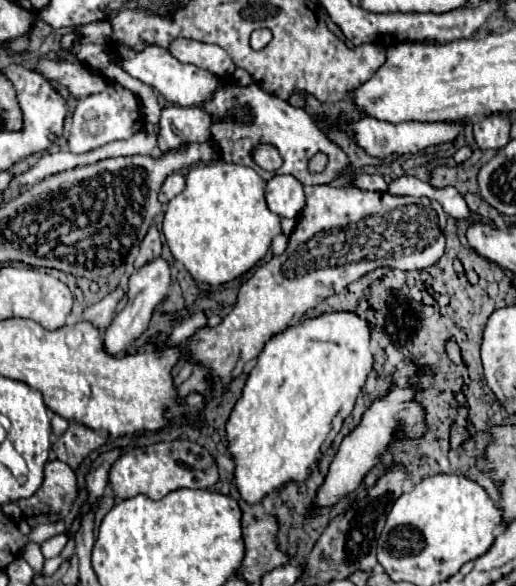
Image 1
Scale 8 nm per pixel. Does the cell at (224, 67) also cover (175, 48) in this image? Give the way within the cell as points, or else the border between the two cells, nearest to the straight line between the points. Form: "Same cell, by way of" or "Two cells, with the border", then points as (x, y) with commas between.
Same cell, by way of (193, 56)

